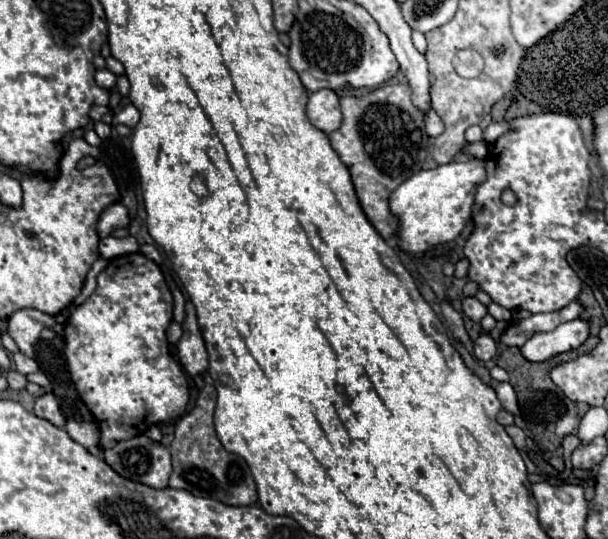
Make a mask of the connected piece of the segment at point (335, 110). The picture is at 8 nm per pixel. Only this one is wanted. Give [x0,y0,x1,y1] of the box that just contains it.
[306,89,342,133]

